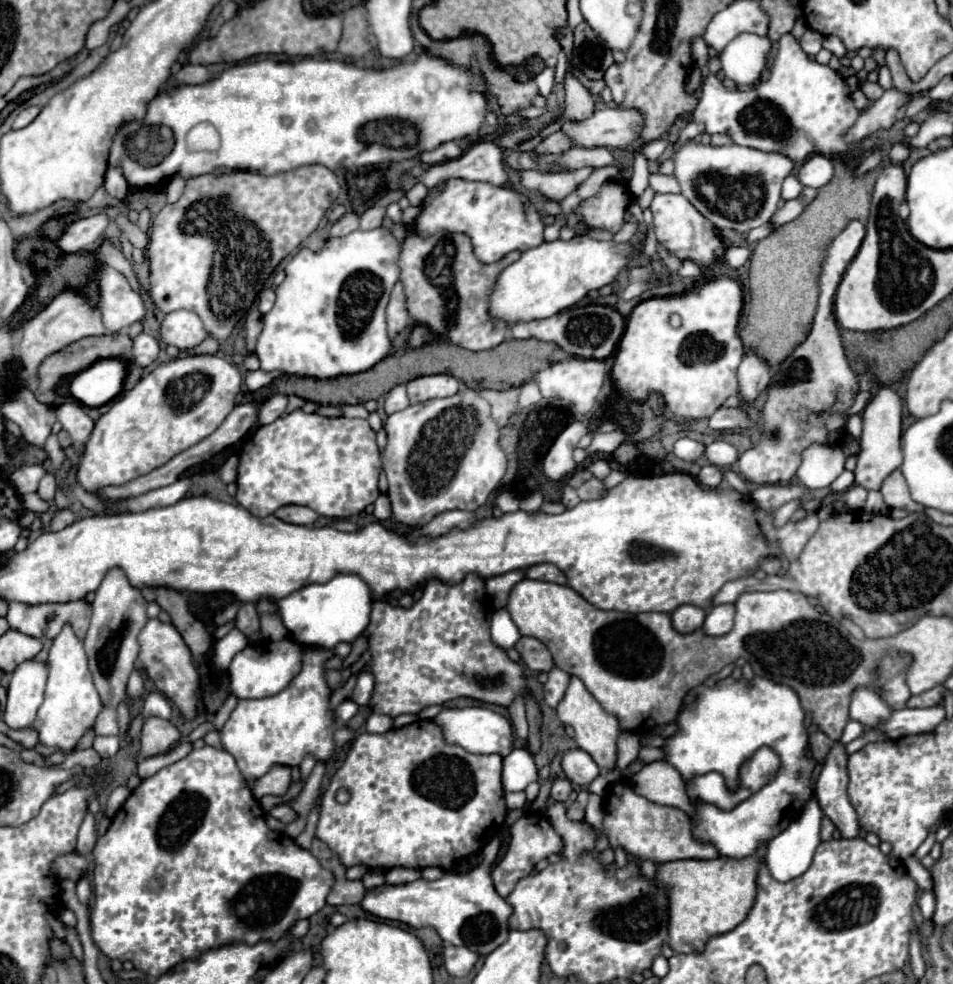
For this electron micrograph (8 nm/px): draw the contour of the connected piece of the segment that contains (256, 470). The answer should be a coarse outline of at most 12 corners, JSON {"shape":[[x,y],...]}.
{"shape":[[298,409],[248,437],[236,501],[346,519],[376,501],[366,419]]}

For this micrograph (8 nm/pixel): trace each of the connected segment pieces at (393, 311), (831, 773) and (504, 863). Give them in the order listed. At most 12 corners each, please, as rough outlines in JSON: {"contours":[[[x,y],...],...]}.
{"contours":[[[396,283],[386,309],[388,337],[410,327],[402,285]],[[836,743],[814,785],[844,839],[858,837],[846,787],[846,753]],[[544,815],[506,827],[506,853],[492,871],[506,897],[540,859],[562,849]]]}

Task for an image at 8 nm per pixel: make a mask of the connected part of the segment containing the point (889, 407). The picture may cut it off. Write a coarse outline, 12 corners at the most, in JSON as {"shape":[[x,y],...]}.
{"shape":[[882,385],[862,411],[856,485],[902,465],[900,395]]}

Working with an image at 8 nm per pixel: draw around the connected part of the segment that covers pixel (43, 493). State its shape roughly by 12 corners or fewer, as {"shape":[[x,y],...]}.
{"shape":[[46,473],[38,483],[38,495],[54,501],[56,479]]}

